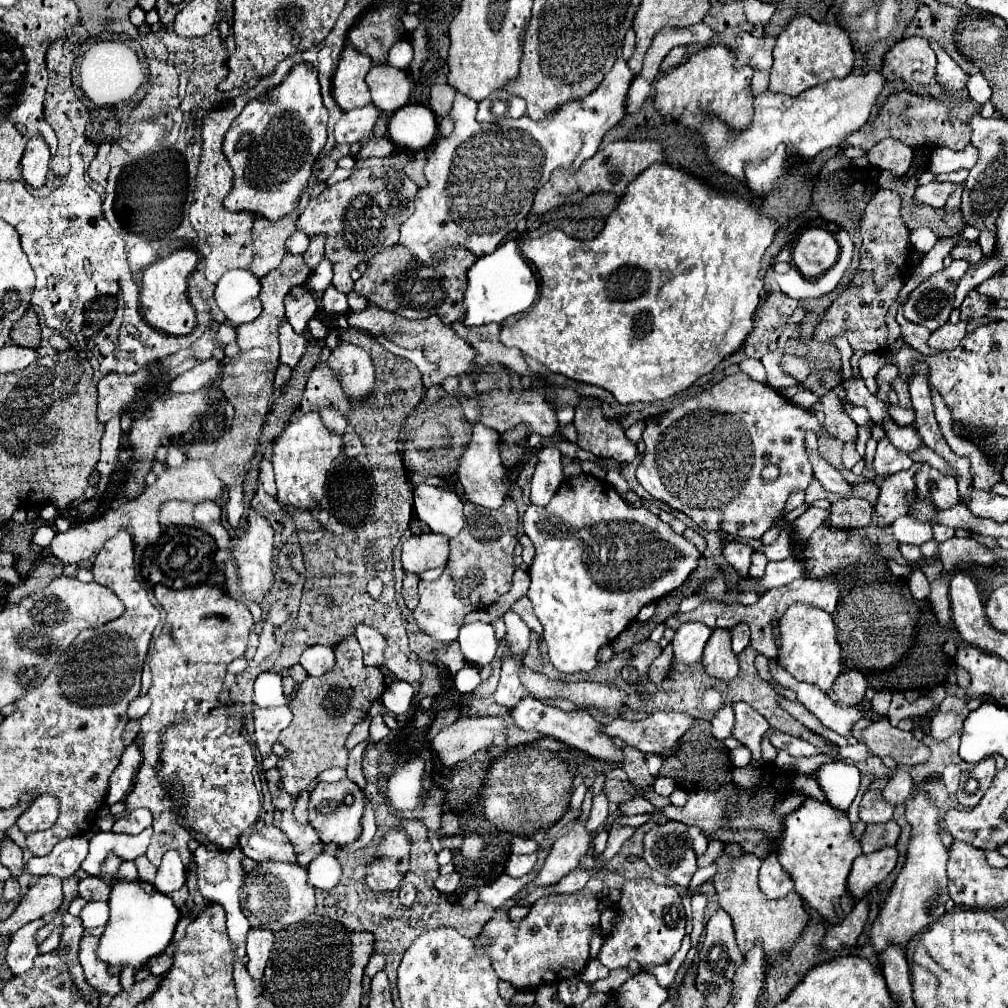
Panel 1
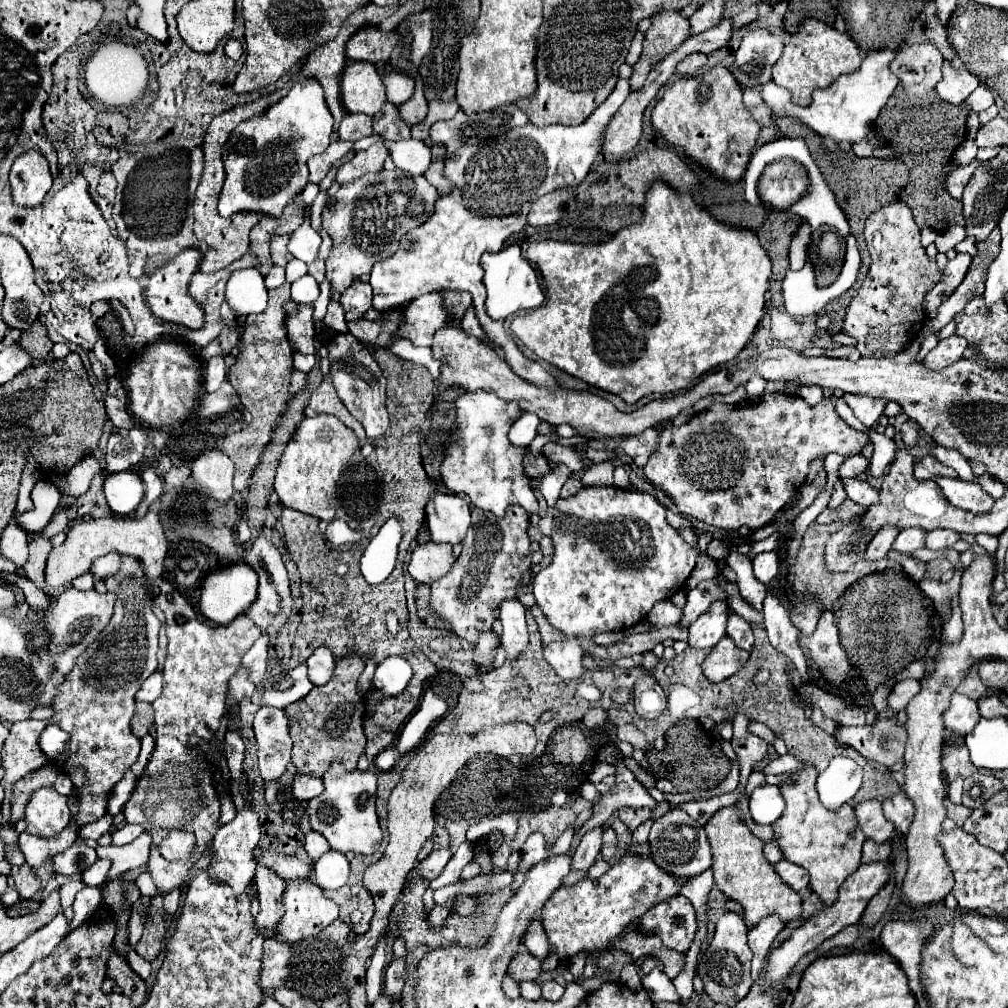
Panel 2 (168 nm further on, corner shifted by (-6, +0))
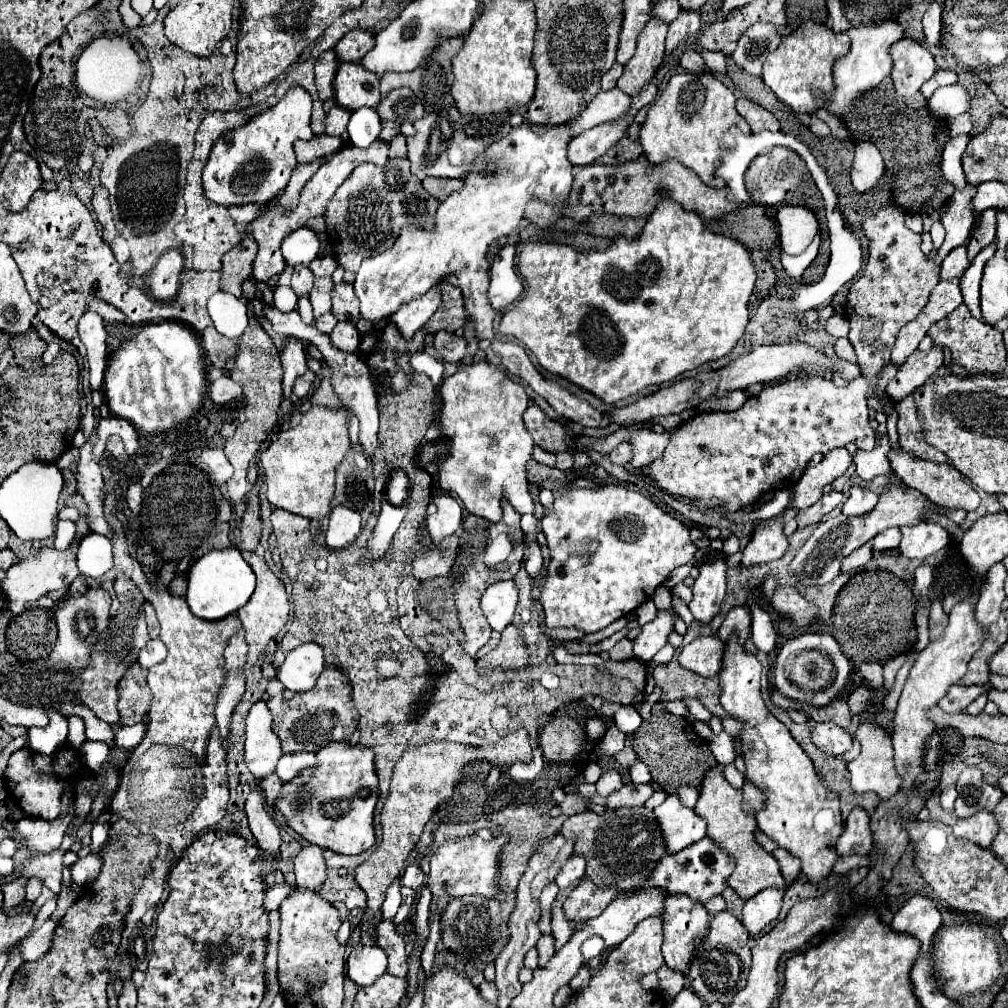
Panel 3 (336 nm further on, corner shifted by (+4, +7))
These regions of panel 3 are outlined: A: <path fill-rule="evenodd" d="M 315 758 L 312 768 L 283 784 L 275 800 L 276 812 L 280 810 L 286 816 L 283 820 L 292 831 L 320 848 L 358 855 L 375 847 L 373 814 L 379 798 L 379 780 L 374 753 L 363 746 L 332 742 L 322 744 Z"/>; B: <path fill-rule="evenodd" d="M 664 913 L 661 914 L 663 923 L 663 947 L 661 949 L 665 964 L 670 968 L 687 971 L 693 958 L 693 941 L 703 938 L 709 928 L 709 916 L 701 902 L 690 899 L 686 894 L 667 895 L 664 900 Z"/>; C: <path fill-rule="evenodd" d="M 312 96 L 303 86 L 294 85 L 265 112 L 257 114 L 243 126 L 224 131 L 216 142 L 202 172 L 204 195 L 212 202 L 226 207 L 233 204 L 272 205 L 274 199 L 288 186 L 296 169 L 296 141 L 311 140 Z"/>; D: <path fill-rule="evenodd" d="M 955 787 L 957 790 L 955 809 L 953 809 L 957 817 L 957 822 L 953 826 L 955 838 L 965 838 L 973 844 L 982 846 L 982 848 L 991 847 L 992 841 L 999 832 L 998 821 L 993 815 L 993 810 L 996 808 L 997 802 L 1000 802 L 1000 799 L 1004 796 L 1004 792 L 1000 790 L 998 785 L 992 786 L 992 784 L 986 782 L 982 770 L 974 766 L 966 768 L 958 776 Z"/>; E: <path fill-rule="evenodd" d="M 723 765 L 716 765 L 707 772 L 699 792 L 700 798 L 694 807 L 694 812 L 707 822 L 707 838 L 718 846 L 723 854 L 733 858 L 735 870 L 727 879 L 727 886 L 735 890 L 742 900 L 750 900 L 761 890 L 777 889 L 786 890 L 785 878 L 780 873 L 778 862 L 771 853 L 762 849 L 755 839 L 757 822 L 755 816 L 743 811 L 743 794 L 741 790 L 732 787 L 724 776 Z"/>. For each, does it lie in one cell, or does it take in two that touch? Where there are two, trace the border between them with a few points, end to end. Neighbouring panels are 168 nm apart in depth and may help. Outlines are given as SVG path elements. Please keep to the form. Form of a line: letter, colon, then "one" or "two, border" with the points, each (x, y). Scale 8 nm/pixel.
A: one
B: one
C: one
D: two, border (992, 811), (985, 808), (979, 809), (966, 817), (957, 819)
E: one

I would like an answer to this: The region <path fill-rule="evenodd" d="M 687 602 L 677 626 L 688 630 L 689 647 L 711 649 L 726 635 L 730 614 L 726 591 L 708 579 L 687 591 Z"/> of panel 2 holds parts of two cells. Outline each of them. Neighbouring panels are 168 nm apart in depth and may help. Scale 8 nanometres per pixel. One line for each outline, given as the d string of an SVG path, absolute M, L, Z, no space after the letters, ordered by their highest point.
M714 579L702 581L698 583L695 589L686 593L687 602L682 608L682 618L677 624L677 626L685 629L689 629L696 621L696 618L701 616L701 613L706 612L710 608L710 604L713 604L716 600L728 601L726 591Z
M716 600L710 604L710 608L701 613L687 629L690 636L687 642L689 647L704 650L714 647L726 635L729 614L727 600Z

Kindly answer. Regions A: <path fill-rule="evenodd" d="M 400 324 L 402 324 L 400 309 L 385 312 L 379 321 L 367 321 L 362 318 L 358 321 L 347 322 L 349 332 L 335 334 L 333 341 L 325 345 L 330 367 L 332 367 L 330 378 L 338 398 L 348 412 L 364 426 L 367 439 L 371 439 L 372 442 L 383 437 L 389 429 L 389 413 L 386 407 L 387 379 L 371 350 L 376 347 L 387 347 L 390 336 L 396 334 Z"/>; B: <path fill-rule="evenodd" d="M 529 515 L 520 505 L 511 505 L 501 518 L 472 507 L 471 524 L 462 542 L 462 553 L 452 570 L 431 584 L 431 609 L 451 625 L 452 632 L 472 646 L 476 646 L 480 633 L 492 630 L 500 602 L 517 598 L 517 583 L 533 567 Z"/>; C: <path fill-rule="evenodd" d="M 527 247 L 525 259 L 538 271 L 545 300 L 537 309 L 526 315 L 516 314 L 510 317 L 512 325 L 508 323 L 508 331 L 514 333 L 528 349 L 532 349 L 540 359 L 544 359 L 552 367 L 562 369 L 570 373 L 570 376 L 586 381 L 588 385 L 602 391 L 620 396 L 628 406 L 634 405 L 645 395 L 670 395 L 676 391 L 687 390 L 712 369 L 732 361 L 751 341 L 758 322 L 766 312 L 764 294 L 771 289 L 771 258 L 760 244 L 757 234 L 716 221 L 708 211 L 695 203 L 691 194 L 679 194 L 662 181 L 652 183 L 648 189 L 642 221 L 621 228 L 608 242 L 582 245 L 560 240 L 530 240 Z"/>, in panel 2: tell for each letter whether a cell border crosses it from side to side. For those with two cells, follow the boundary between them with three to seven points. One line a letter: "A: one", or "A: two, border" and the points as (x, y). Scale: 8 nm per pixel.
A: two, border (349, 331), (358, 340), (372, 347)
B: one
C: one

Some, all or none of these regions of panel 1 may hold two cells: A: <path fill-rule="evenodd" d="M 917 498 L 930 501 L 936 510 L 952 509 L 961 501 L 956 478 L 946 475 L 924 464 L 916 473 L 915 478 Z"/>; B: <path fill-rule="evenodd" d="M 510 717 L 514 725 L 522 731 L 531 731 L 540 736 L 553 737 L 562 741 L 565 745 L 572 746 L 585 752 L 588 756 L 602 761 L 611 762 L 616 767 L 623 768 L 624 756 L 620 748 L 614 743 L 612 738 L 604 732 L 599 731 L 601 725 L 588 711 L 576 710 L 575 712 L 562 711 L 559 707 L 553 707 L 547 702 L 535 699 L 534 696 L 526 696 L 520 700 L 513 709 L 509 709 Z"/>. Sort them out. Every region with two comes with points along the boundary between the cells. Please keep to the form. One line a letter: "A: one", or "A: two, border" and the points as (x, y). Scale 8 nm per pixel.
A: one
B: one

